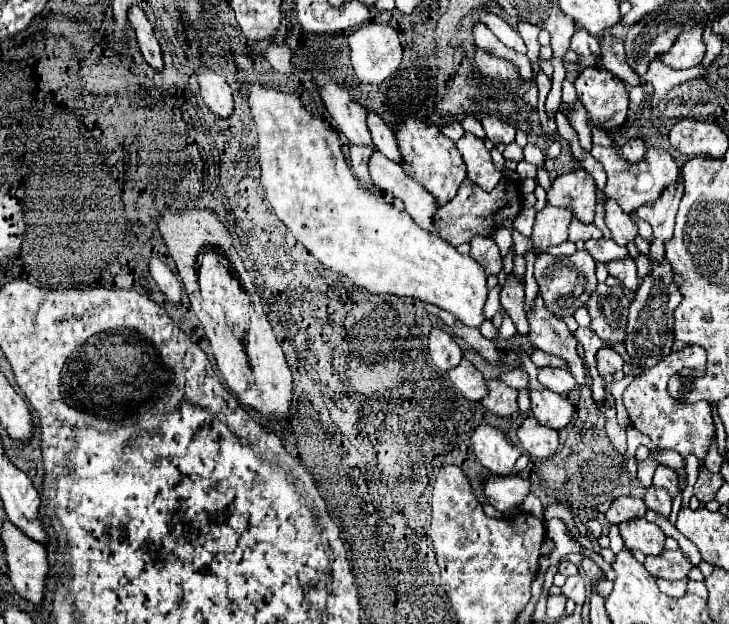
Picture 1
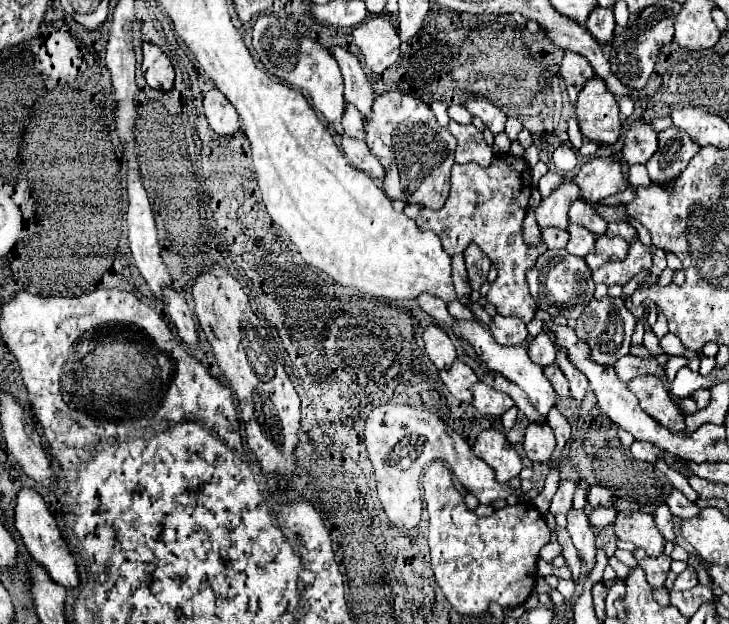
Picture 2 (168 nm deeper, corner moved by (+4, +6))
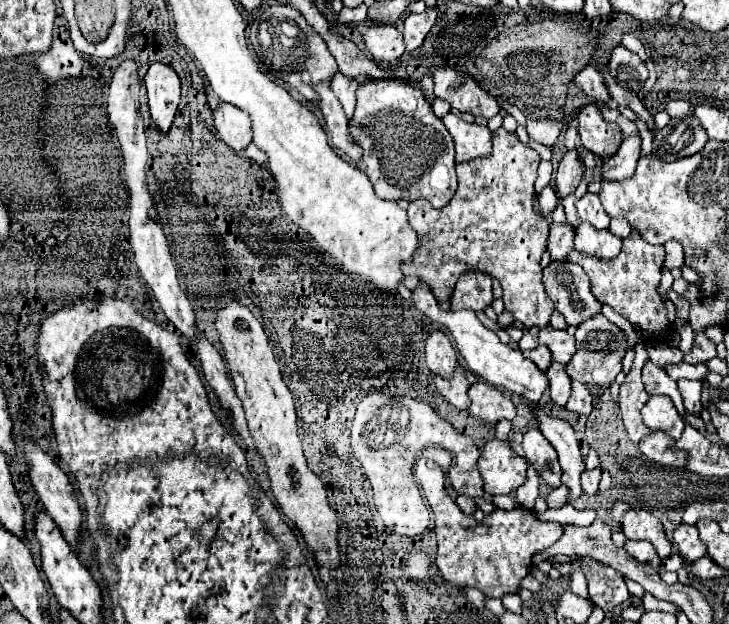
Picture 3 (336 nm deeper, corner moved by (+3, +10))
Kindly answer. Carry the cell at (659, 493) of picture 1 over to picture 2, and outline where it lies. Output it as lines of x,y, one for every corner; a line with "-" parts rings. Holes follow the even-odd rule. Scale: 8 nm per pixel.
659,504
657,506
657,510
655,510
655,522
657,522
659,532
665,536
665,540
675,544
677,542
677,538
675,538
675,524
673,524
673,516
671,516
667,504

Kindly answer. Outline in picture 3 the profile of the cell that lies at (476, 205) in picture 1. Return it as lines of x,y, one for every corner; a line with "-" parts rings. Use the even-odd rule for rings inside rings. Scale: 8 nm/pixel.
500,128
492,136
490,156
456,164
458,190
442,210
432,208
426,200
410,202
408,222
422,240
422,248
410,262
402,264
404,274
420,276
432,288
436,300
444,302
454,292
460,274
470,268
488,272
500,280
504,310
520,320
524,328
544,328
554,304
544,292
540,266
550,224
532,210
538,162
536,150

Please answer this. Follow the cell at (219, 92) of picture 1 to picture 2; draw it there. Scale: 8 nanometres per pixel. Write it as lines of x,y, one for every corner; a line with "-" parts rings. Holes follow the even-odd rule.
217,90
205,94
205,116
211,126
211,130
219,136
235,136
241,130
239,116
235,112
235,106

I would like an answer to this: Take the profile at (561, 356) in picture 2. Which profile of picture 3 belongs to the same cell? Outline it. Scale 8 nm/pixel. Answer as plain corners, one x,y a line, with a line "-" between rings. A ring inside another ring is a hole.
572,380
572,396
570,396
566,408
572,410
572,412
578,412
578,414
586,414
586,416
590,414
592,396
590,396
590,392
588,392
588,388
584,384

